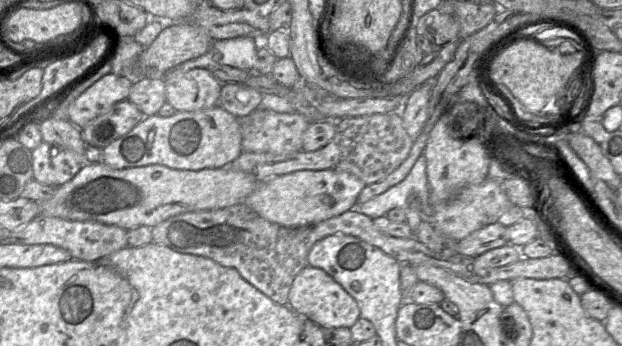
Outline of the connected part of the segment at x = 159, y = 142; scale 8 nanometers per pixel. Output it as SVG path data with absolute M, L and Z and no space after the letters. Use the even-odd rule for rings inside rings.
M218 105L193 112L176 112L170 117L158 115L143 119L127 134L116 139L101 150L101 163L113 169L163 165L171 169L199 171L202 169L219 169L229 166L240 154L241 129L239 120Z

